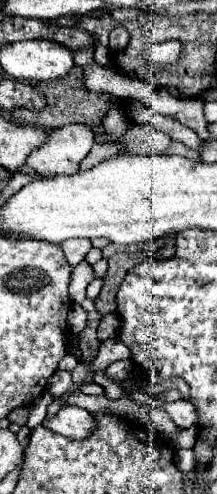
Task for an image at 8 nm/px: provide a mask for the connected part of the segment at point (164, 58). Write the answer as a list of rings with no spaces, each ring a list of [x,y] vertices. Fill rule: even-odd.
[[[167,41],[167,43],[159,43],[159,45],[153,45],[147,49],[147,57],[153,61],[153,63],[159,63],[159,65],[171,65],[179,59],[183,51],[183,43],[179,41]]]

